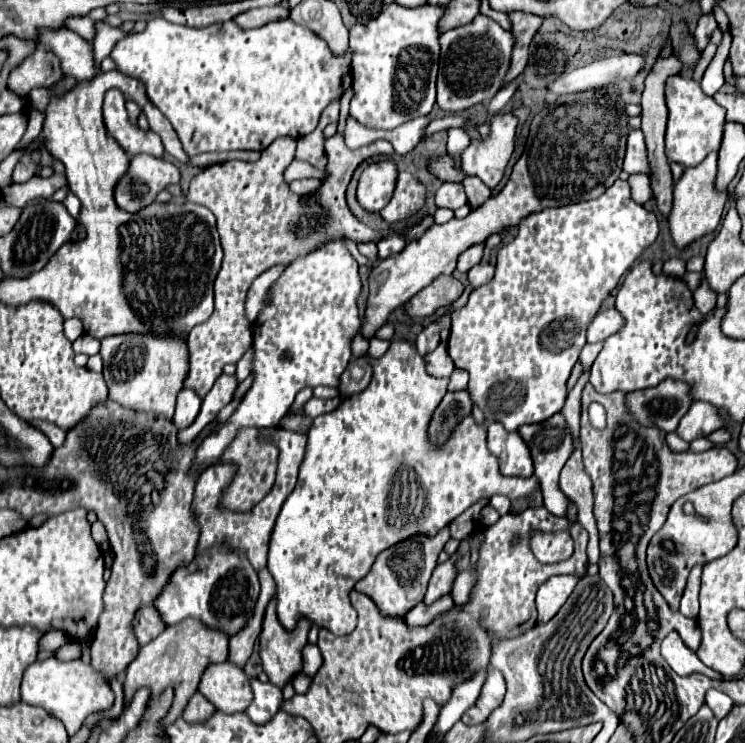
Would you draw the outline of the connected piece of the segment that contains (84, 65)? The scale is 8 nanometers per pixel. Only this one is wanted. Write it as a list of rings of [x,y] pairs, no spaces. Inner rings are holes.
[[[42,30],[40,40],[50,46],[50,50],[60,58],[64,74],[76,78],[76,80],[90,80],[98,76],[98,68],[94,62],[92,44],[82,40],[72,30]]]

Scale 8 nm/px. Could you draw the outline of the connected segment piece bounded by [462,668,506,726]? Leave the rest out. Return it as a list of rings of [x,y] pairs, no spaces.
[[[490,668],[476,704],[464,712],[462,722],[468,726],[482,724],[492,714],[492,710],[496,710],[502,704],[504,694],[506,694],[506,680],[504,680],[502,672],[496,668]]]

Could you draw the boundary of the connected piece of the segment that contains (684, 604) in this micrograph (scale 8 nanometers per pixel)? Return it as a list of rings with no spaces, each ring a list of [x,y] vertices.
[[[698,564],[692,568],[688,577],[688,584],[680,602],[680,612],[688,618],[696,618],[699,612],[699,591],[701,585],[702,568],[704,564]]]

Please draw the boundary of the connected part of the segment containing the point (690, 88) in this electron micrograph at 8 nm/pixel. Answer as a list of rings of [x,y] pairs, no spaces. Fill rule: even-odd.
[[[674,76],[666,82],[666,104],[668,104],[668,130],[666,130],[666,158],[668,162],[678,162],[680,166],[700,164],[708,152],[720,148],[720,138],[724,130],[724,110],[706,96],[700,84],[692,78]]]

